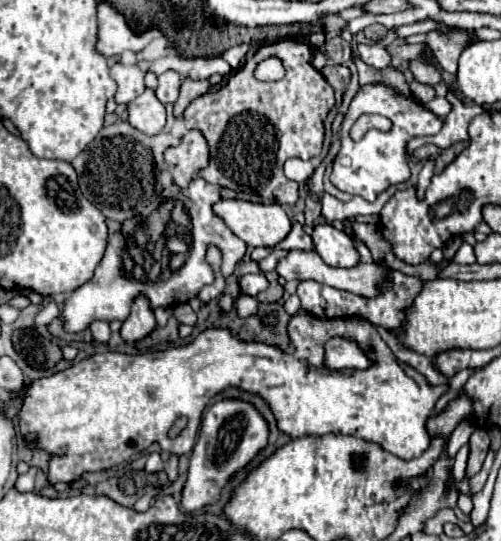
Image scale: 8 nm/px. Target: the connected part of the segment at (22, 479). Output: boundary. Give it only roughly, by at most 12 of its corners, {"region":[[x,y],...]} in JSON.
{"region":[[38,467],[18,477],[16,489],[35,492],[35,481],[41,473]]}

